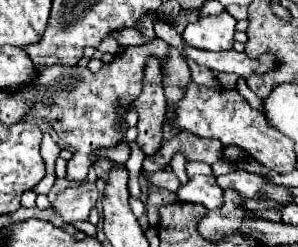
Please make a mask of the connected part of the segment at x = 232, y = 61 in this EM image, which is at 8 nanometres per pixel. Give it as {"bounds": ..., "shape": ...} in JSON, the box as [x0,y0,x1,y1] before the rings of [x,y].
{"bounds":[185,43,275,77],"shape":[[[185,43],[185,57],[191,59],[197,65],[205,65],[211,71],[227,71],[227,73],[237,73],[241,77],[249,77],[253,71],[269,71],[275,65],[273,57],[259,57],[259,59],[249,59],[245,53],[237,53],[235,49],[229,51],[201,51],[197,47],[189,47]]]}

